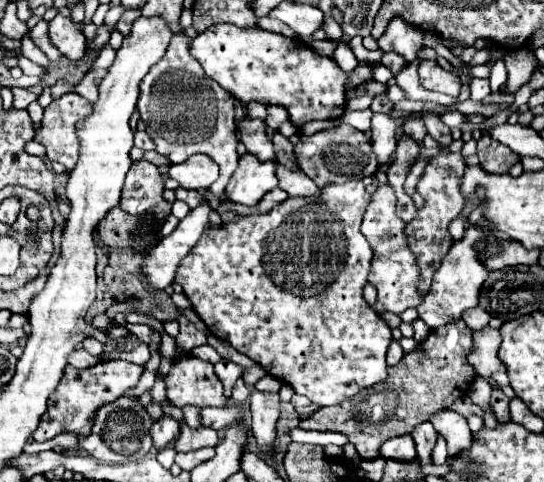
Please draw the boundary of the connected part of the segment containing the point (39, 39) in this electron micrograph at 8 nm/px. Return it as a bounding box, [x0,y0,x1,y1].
[30,20,60,61]

